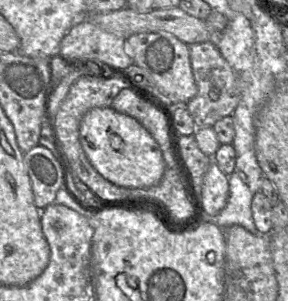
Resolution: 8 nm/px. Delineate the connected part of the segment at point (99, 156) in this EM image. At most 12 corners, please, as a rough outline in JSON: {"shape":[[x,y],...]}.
{"shape":[[111,107],[81,119],[91,165],[112,184],[149,188],[162,151],[133,117]]}

